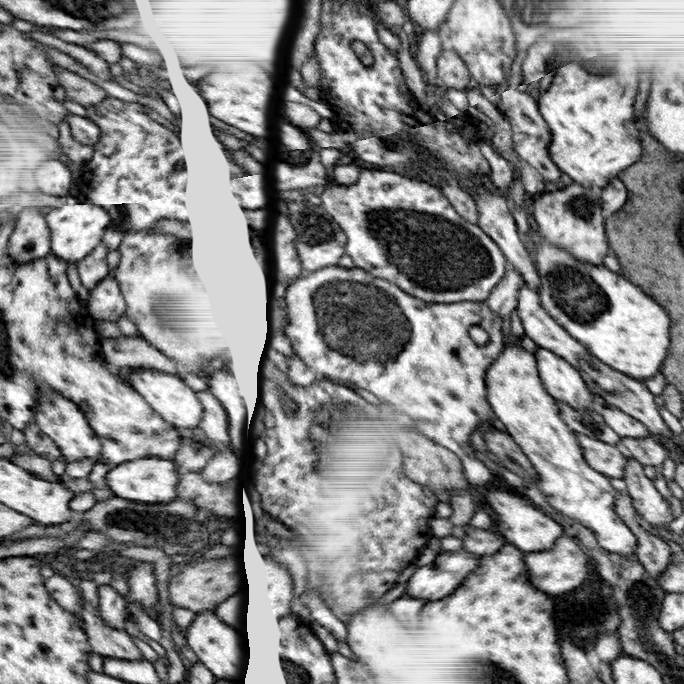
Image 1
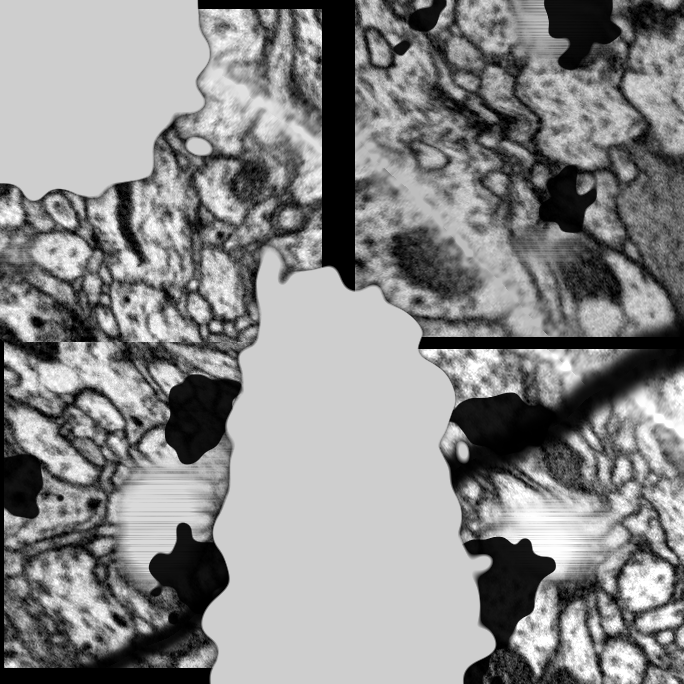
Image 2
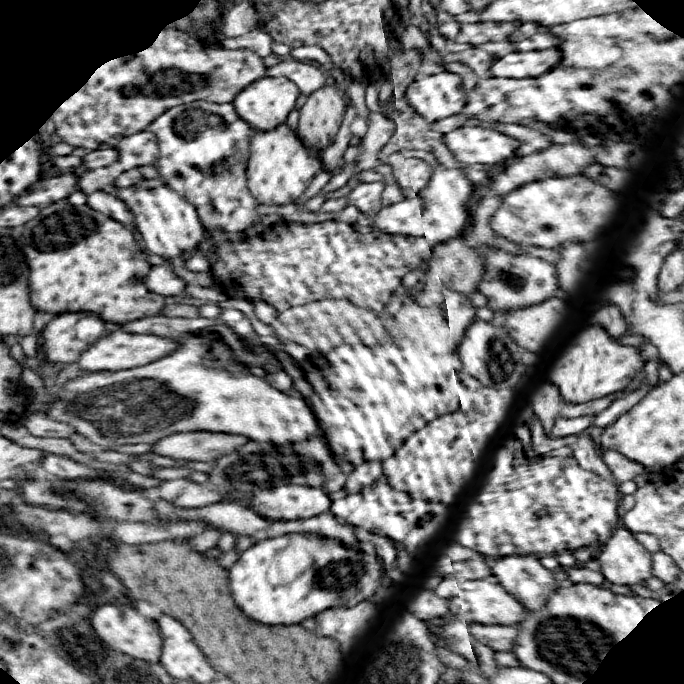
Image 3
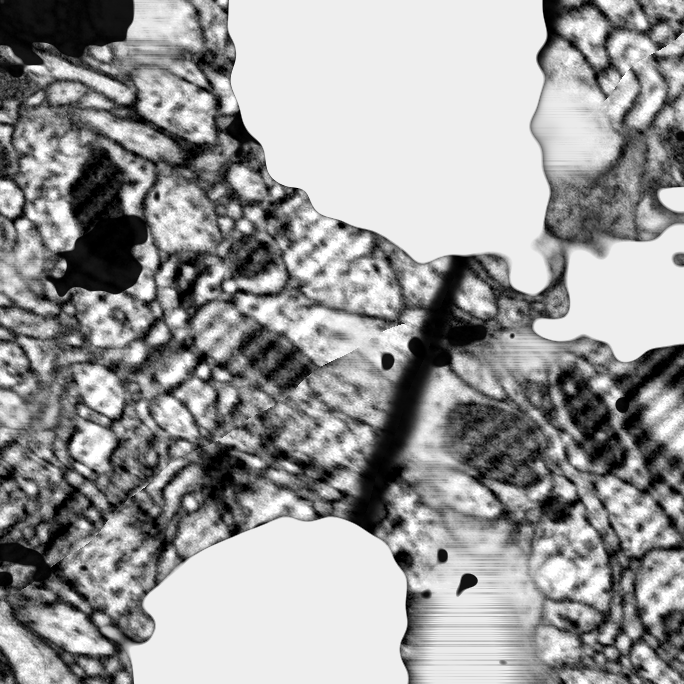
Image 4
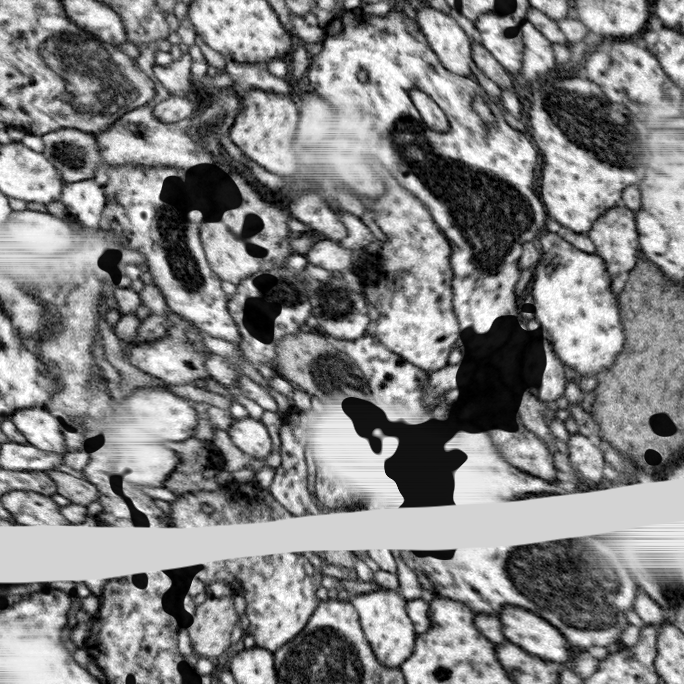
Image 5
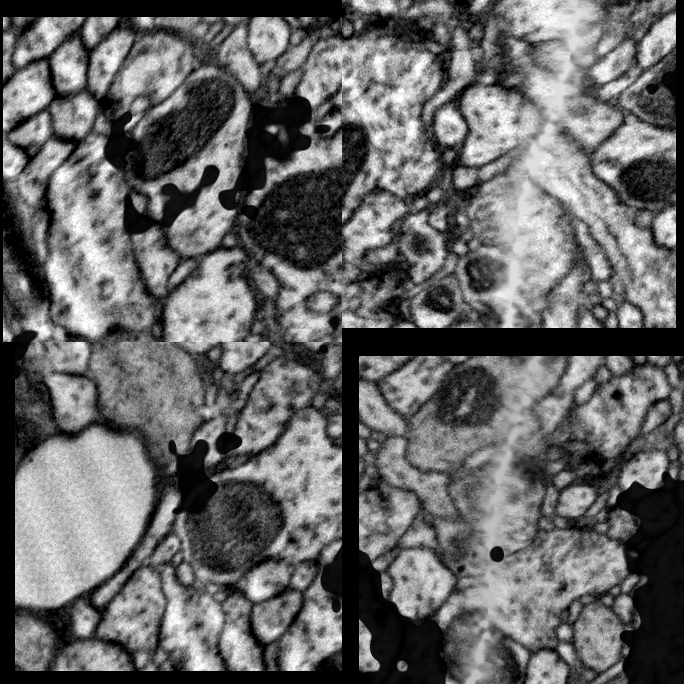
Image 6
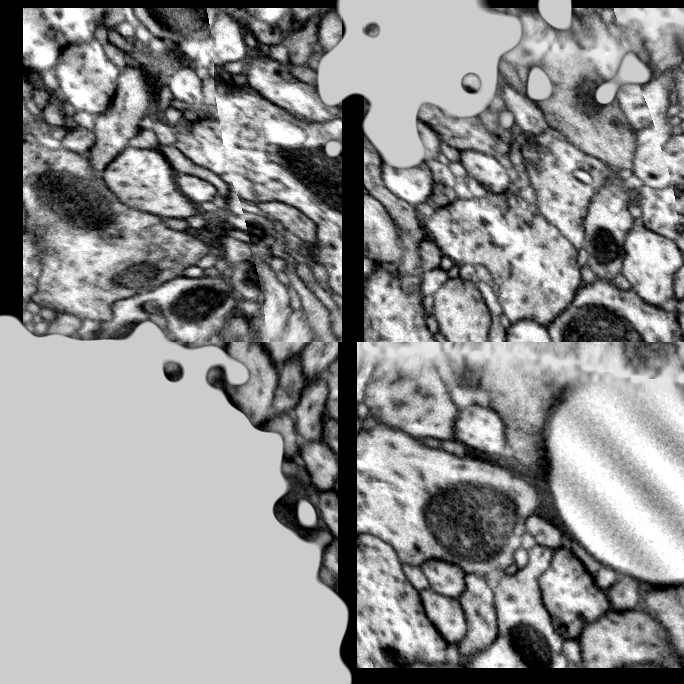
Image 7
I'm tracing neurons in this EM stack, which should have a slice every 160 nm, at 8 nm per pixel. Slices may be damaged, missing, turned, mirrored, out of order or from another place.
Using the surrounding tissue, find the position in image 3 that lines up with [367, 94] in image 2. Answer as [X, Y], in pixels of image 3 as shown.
[517, 481]

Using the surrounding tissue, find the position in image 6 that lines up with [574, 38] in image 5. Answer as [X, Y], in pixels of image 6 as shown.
[200, 24]

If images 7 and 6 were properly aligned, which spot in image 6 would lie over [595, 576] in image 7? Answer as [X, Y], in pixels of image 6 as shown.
[116, 602]

